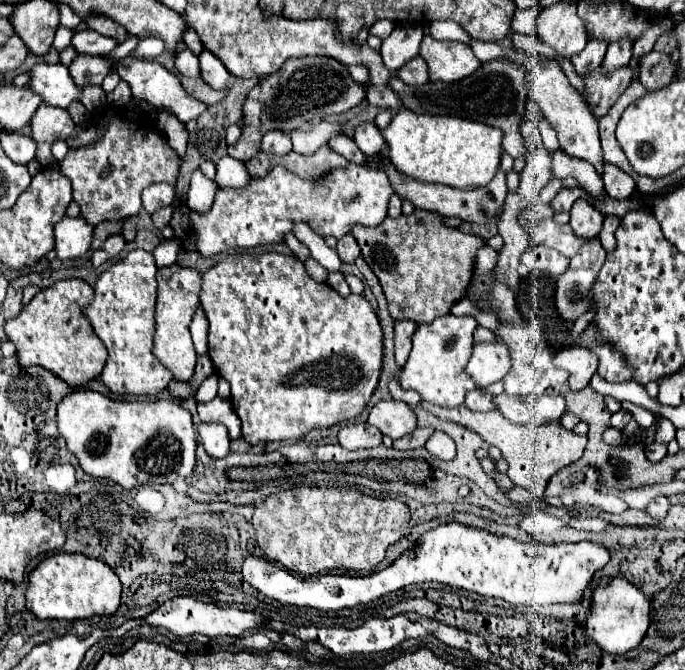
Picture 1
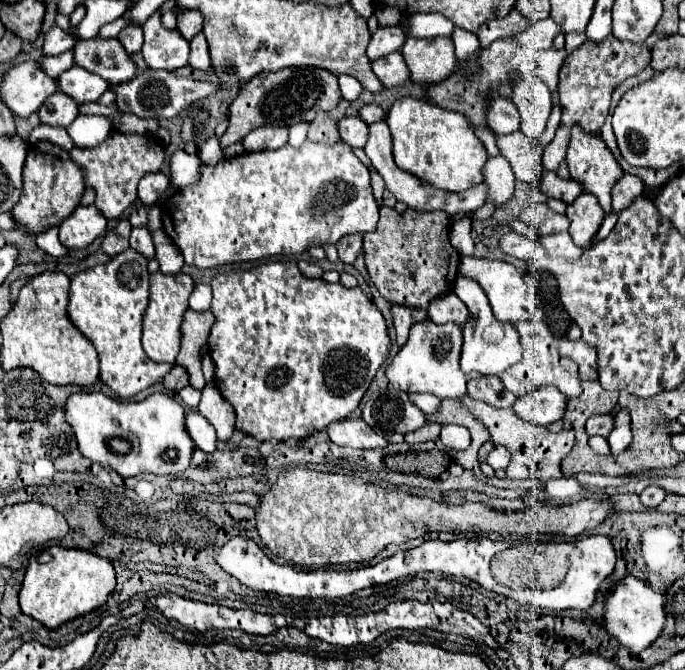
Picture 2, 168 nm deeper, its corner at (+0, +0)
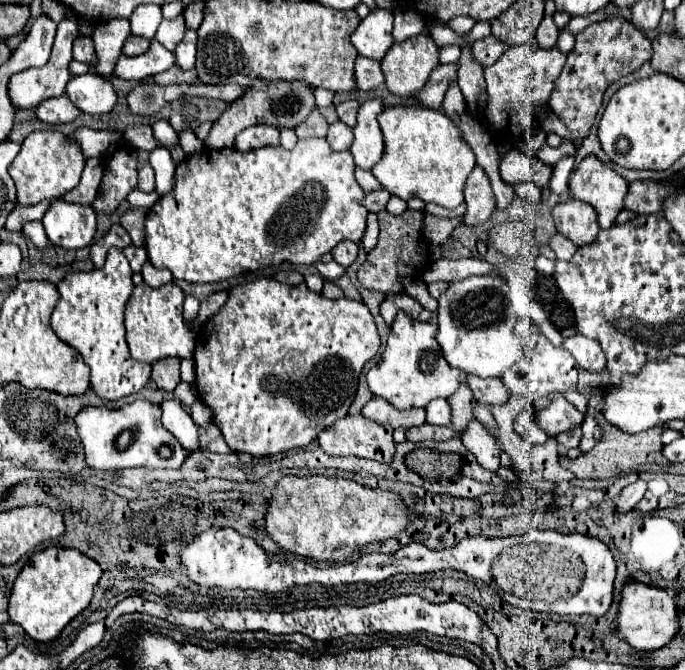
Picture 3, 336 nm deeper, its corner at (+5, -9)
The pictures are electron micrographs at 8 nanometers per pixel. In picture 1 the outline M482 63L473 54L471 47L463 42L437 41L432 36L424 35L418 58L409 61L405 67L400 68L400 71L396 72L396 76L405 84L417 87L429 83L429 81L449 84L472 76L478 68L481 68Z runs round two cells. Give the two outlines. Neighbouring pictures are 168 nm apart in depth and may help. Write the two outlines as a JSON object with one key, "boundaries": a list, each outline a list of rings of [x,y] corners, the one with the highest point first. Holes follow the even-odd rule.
{"boundaries":[[[[429,35],[423,36],[420,55],[429,66],[430,81],[445,84],[472,76],[483,63],[473,54],[469,45],[456,41],[437,41]]],[[[421,55],[405,64],[405,67],[400,68],[396,72],[397,78],[403,80],[407,85],[423,85],[429,83],[429,66],[426,66],[424,58]]]]}

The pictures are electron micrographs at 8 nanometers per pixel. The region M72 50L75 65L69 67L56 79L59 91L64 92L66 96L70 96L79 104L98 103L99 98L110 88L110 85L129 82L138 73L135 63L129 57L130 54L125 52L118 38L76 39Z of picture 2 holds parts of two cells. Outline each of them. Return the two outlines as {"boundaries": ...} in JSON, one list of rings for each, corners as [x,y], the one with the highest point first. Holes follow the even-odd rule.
{"boundaries":[[[[118,38],[76,39],[72,50],[76,66],[101,76],[109,85],[129,82],[138,73]]],[[[76,65],[69,67],[56,79],[59,91],[79,104],[98,103],[102,94],[110,88],[104,78]]]]}

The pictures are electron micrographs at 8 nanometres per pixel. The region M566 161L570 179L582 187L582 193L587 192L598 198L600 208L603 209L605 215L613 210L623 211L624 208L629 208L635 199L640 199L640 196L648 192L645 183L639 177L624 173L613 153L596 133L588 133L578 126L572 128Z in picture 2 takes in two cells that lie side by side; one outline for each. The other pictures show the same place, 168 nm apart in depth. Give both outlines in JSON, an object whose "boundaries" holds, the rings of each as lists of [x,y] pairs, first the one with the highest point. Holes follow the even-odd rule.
{"boundaries":[[[[575,126],[572,128],[570,142],[566,153],[566,161],[570,172],[570,179],[573,179],[580,187],[582,193],[589,193],[598,198],[600,208],[605,215],[613,211],[612,208],[612,188],[621,179],[624,170],[617,163],[615,156],[610,152],[605,142],[596,133],[588,133]]],[[[623,173],[615,186],[612,188],[612,208],[613,210],[623,211],[629,208],[635,199],[647,194],[645,183],[634,174]]]]}

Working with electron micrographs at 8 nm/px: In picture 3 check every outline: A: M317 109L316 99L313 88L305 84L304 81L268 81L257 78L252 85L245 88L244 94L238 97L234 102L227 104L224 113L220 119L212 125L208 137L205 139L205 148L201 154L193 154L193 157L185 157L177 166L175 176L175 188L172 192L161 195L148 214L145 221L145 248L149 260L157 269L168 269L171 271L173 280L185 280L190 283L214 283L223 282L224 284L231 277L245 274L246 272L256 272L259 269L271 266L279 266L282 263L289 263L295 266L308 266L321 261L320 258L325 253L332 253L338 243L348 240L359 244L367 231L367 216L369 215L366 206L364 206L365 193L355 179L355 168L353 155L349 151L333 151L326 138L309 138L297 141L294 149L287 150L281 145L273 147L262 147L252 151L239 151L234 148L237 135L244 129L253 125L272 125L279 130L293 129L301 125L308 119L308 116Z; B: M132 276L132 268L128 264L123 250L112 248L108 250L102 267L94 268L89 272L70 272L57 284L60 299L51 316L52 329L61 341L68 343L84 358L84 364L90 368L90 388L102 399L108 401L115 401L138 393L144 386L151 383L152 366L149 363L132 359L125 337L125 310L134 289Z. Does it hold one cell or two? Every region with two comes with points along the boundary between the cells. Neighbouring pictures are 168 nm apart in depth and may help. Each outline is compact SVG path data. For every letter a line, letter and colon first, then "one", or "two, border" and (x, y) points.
A: two, border (205, 148), (219, 148), (233, 148)
B: one

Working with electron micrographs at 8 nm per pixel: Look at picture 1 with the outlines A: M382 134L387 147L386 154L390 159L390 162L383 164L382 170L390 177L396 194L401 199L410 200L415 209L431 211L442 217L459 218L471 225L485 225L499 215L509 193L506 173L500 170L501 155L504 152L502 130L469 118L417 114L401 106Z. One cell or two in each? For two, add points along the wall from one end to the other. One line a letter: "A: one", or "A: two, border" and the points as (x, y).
A: two, border (388, 162), (397, 170), (421, 182), (443, 183), (460, 189), (485, 185), (499, 168)

